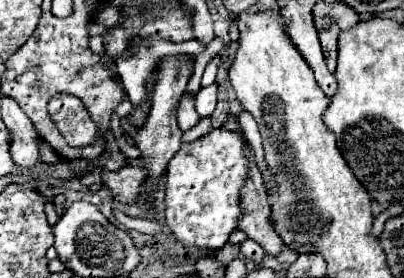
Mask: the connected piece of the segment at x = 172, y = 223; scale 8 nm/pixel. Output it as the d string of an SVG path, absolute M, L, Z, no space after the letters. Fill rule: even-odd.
M215 129L193 143L183 143L179 153L169 161L167 167L167 197L165 197L165 219L169 231L183 245L193 245L199 249L219 251L229 235L237 229L237 219L241 215L239 191L247 179L247 157L243 157L243 139L239 133L231 133L227 129Z

